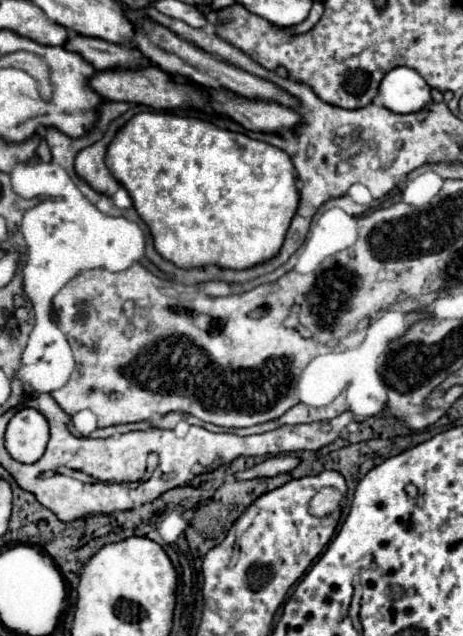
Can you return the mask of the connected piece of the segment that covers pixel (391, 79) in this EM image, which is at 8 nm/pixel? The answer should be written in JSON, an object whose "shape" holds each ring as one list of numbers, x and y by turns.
{"shape":[[410,67,388,71,380,83,378,97,394,113,416,113,432,101,432,89,422,75]]}

